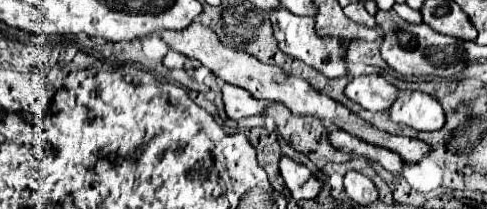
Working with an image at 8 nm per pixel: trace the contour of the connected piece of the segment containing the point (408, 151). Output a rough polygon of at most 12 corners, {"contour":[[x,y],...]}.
{"contour":[[194,21],[162,31],[170,49],[198,59],[256,99],[286,105],[416,163],[432,147],[388,135],[308,81],[224,47]]}

